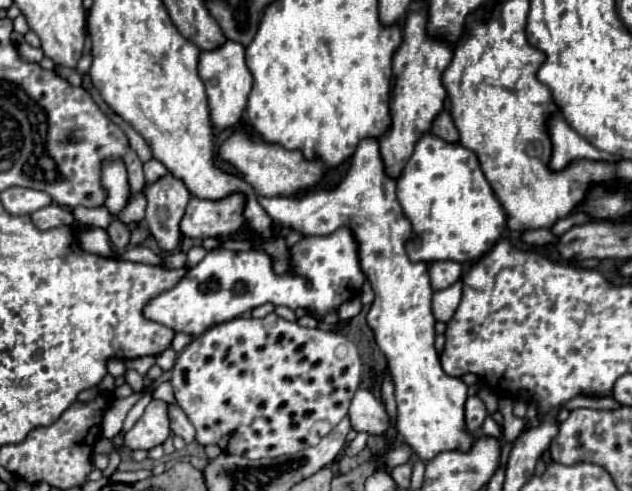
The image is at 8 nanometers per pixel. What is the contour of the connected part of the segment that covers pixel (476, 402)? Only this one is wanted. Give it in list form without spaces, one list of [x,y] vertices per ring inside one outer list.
[[[471,395],[465,401],[465,427],[467,427],[467,431],[471,431],[471,433],[479,431],[485,417],[487,417],[487,411],[485,411],[483,401],[477,395]]]

